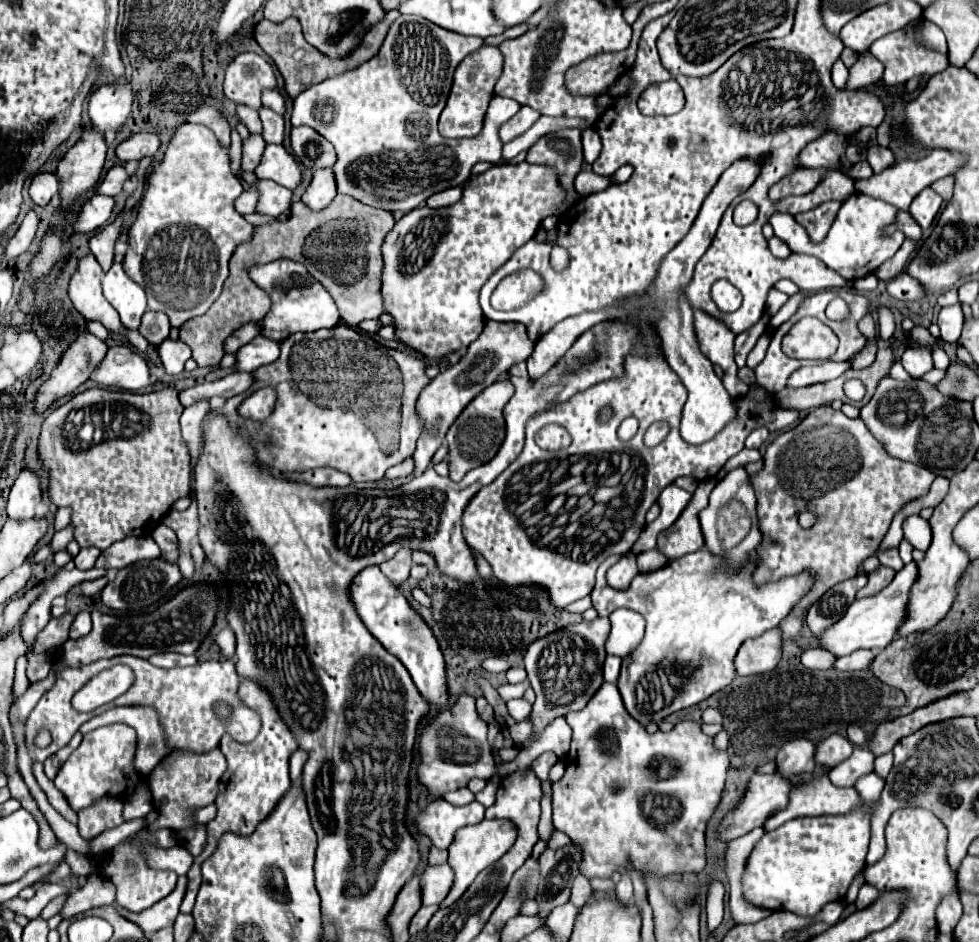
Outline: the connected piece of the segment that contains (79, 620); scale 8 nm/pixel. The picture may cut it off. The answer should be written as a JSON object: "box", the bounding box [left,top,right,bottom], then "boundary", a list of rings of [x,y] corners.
{"box":[70,612,92,638],"boundary":[[[82,612],[74,618],[74,624],[70,628],[70,636],[72,638],[80,638],[80,636],[86,636],[88,632],[92,630],[92,620],[90,620],[90,614],[88,612]]]}

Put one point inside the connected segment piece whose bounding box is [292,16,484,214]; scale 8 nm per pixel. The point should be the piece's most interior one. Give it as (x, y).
(382, 118)

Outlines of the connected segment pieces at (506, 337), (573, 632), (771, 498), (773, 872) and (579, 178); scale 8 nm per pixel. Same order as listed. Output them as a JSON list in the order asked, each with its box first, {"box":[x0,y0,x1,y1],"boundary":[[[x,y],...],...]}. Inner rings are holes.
[{"box":[414,320,534,474],"boundary":[[[488,320],[484,326],[484,332],[472,342],[472,352],[468,352],[458,364],[444,368],[420,392],[416,400],[416,412],[418,412],[418,418],[424,422],[424,428],[414,452],[414,464],[418,474],[428,468],[434,452],[444,442],[448,428],[460,416],[460,412],[468,406],[468,402],[476,398],[484,390],[484,386],[490,386],[492,382],[496,382],[512,364],[528,360],[532,352],[534,352],[534,342],[528,338],[524,324],[514,324],[514,322],[504,324],[504,322]]]},{"box":[516,618,610,750],"boundary":[[[596,618],[594,622],[580,622],[566,630],[552,632],[536,642],[532,642],[524,654],[526,672],[530,678],[530,684],[536,692],[536,702],[532,704],[532,712],[528,716],[532,724],[532,736],[524,740],[522,744],[516,744],[518,750],[526,748],[550,720],[558,716],[566,716],[572,710],[582,710],[588,700],[596,694],[596,690],[602,686],[602,664],[606,658],[604,644],[610,634],[610,620],[608,618]]]},{"box":[752,406,936,640],"boundary":[[[830,406],[814,408],[796,428],[780,434],[766,448],[764,468],[756,476],[752,476],[752,486],[758,498],[760,530],[766,536],[758,548],[762,564],[758,566],[754,580],[758,584],[774,582],[780,580],[782,576],[798,574],[804,568],[816,572],[816,584],[812,586],[810,594],[806,594],[786,616],[786,620],[780,622],[784,640],[796,638],[800,634],[800,628],[804,624],[804,612],[810,608],[810,604],[814,604],[834,584],[846,578],[854,578],[858,574],[858,566],[862,564],[862,560],[878,552],[880,542],[890,528],[894,514],[906,502],[924,496],[930,490],[934,478],[936,476],[922,466],[892,458],[884,450],[884,446],[870,434],[870,430],[860,418],[852,420],[840,410],[834,410]],[[804,510],[814,512],[818,516],[816,526],[812,526],[810,530],[800,530],[798,526],[798,514]]]},{"box":[742,772,884,916],"boundary":[[[870,772],[854,784],[856,792],[864,800],[864,804],[842,816],[812,816],[812,818],[794,818],[784,822],[780,828],[766,832],[750,852],[746,860],[746,868],[742,874],[742,896],[746,902],[766,908],[766,910],[792,910],[802,916],[814,916],[822,910],[824,904],[842,900],[848,892],[848,886],[856,878],[856,874],[866,866],[864,858],[868,852],[870,840],[870,806],[880,798],[884,788],[884,780]]]},{"box":[574,170,612,197],"boundary":[[[581,170],[574,180],[575,190],[582,197],[603,191],[612,184],[611,176],[600,176],[592,170]]]}]

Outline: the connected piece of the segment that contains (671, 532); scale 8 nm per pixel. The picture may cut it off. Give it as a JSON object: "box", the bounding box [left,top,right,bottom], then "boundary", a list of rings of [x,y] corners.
{"box":[658,480,716,558],"boundary":[[[704,480],[692,494],[690,504],[678,516],[678,520],[658,536],[658,550],[668,558],[680,558],[684,554],[696,552],[704,546],[704,536],[698,522],[698,512],[708,506],[708,494],[716,486],[716,480]]]}

